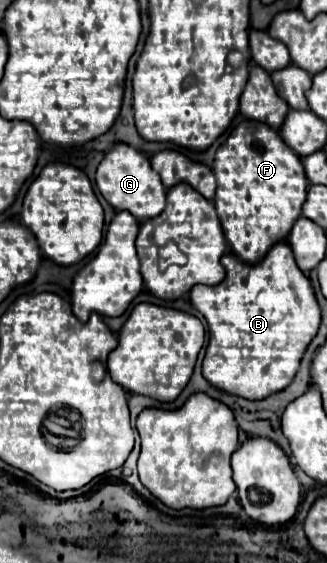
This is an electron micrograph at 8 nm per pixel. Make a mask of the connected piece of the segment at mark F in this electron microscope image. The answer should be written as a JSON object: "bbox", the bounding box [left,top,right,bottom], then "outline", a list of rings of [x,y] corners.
{"bbox":[212,120,309,264],"outline":[[[243,120],[237,128],[233,128],[227,142],[219,146],[212,170],[217,178],[217,194],[213,202],[217,208],[225,238],[229,240],[231,248],[237,252],[237,256],[243,262],[247,264],[261,262],[273,244],[287,240],[295,220],[301,216],[301,206],[305,202],[307,186],[309,186],[301,158],[281,140],[277,130],[255,120]]]}

